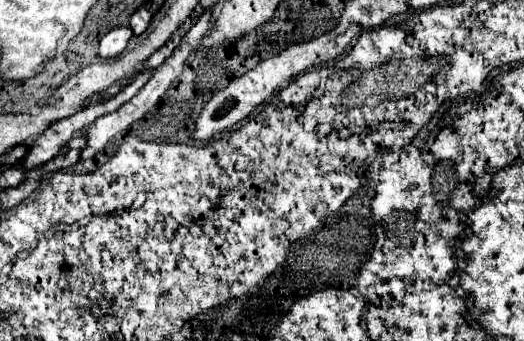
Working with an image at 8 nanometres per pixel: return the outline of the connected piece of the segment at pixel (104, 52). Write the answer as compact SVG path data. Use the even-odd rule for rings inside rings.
M116 27L116 29L108 31L100 39L100 57L102 59L118 57L126 49L130 37L132 37L132 29L130 27Z

